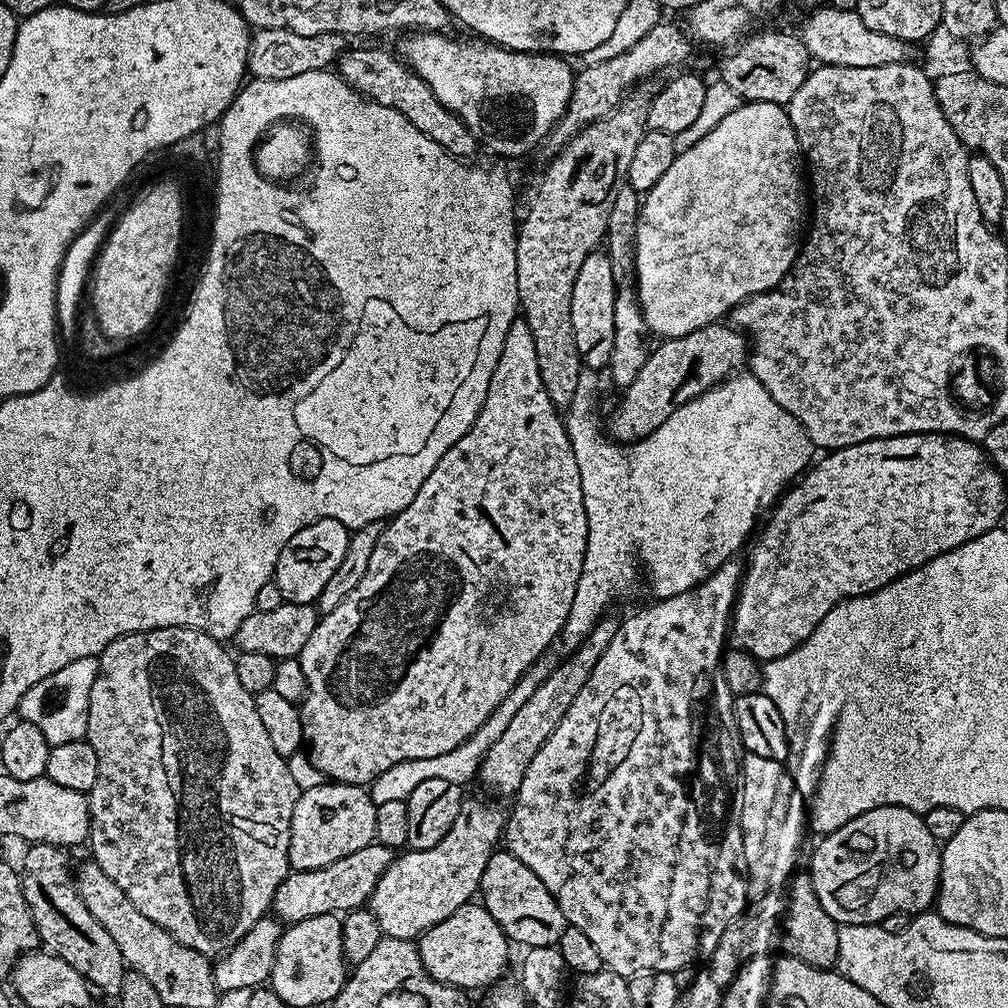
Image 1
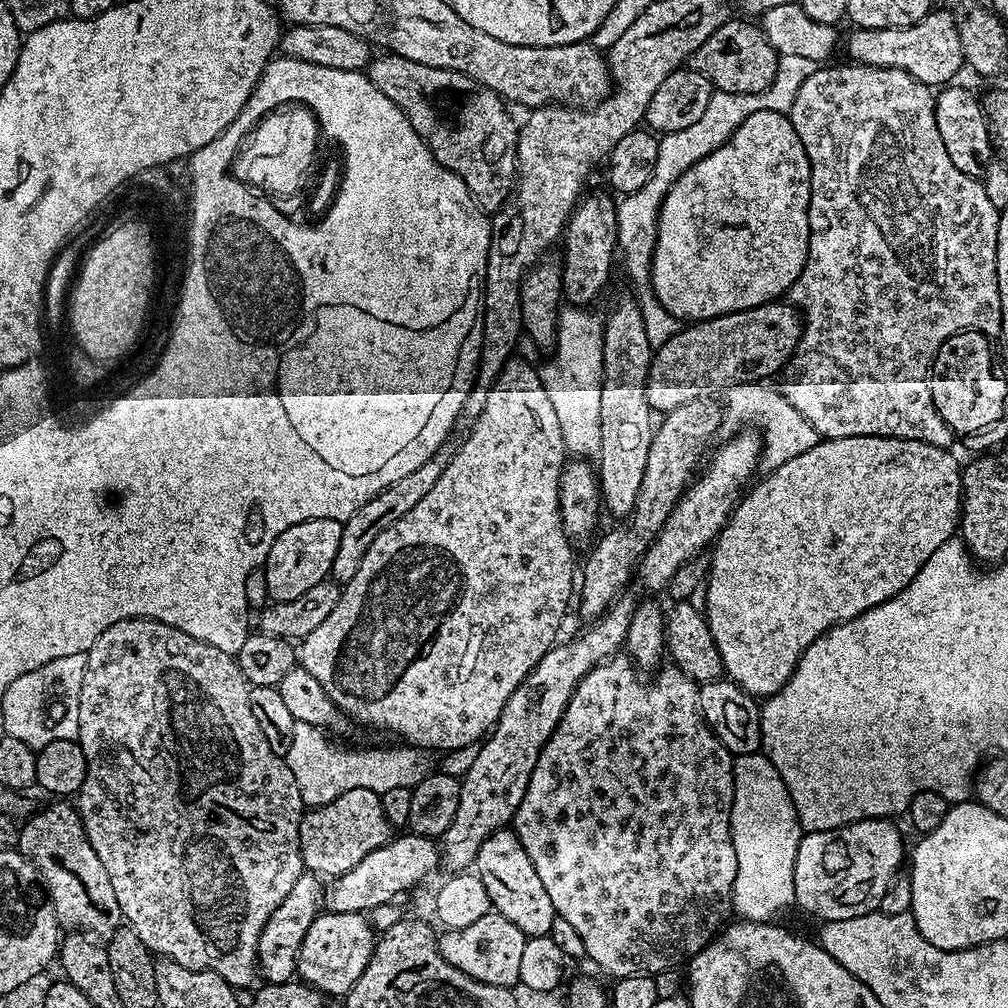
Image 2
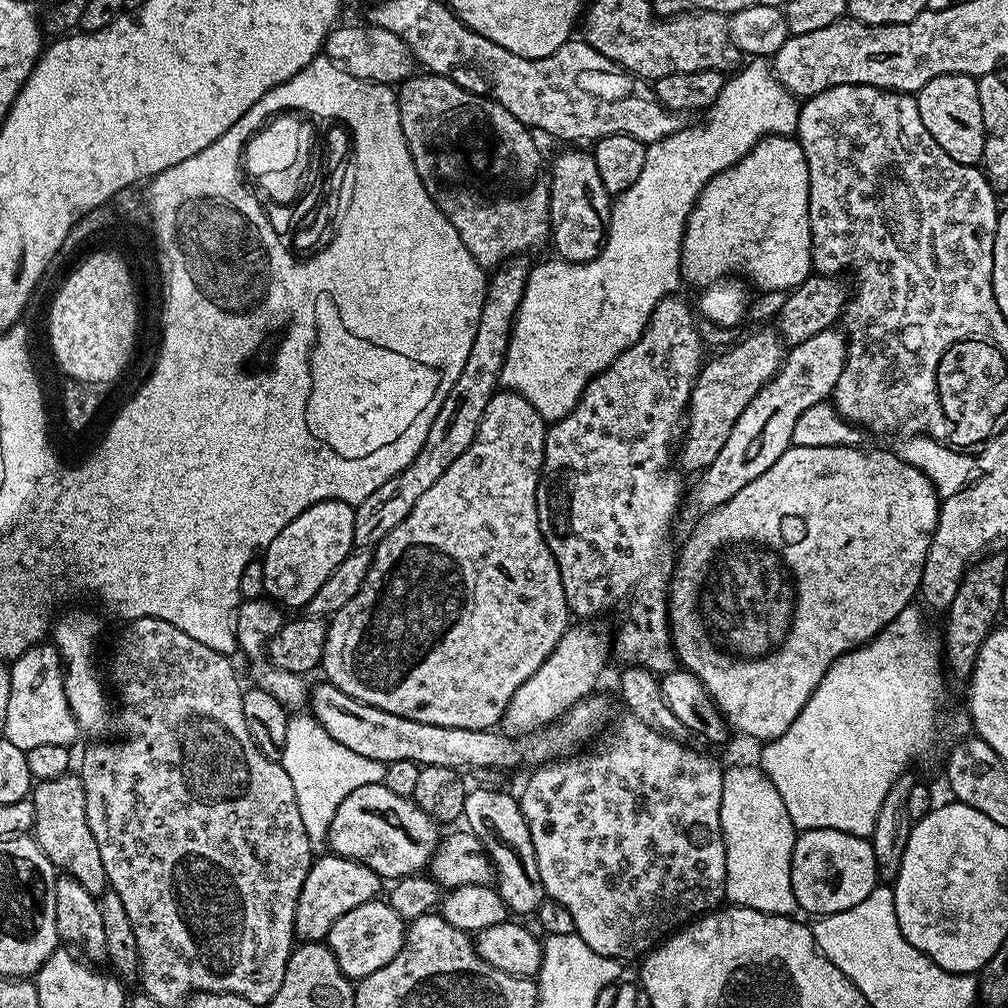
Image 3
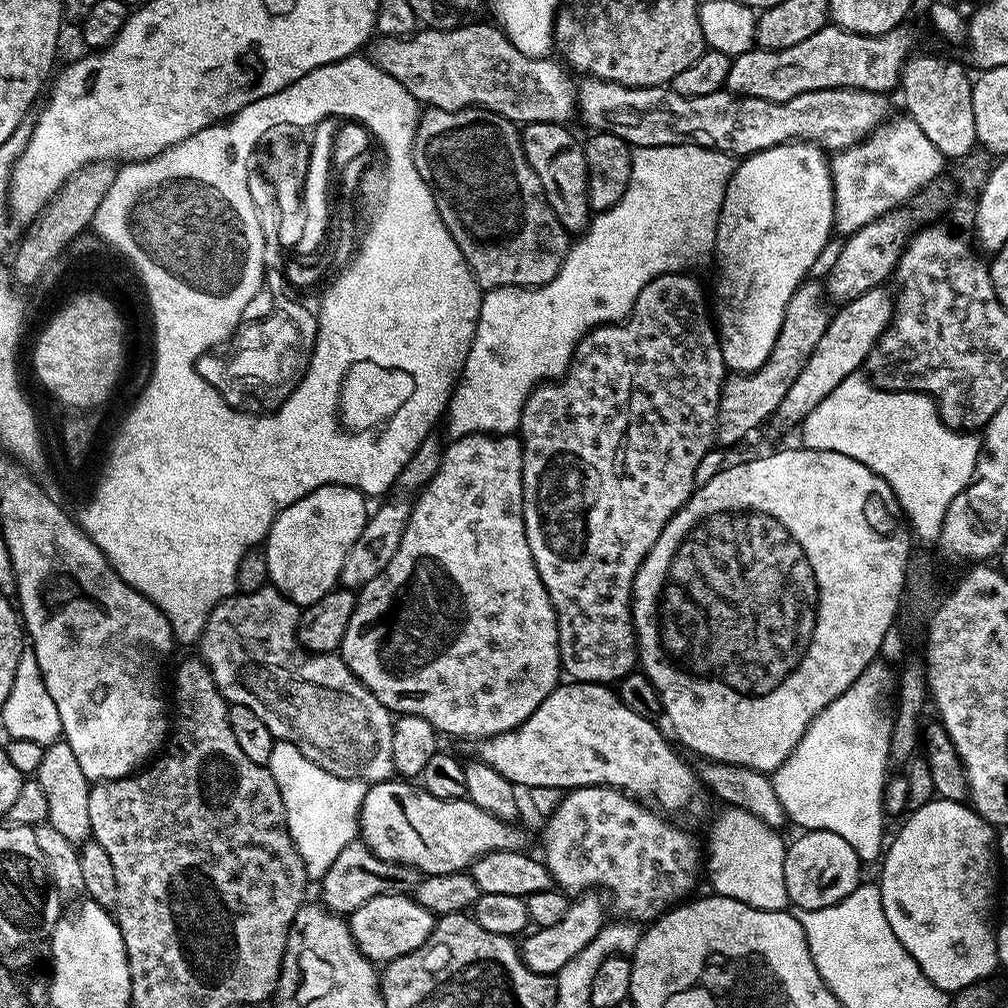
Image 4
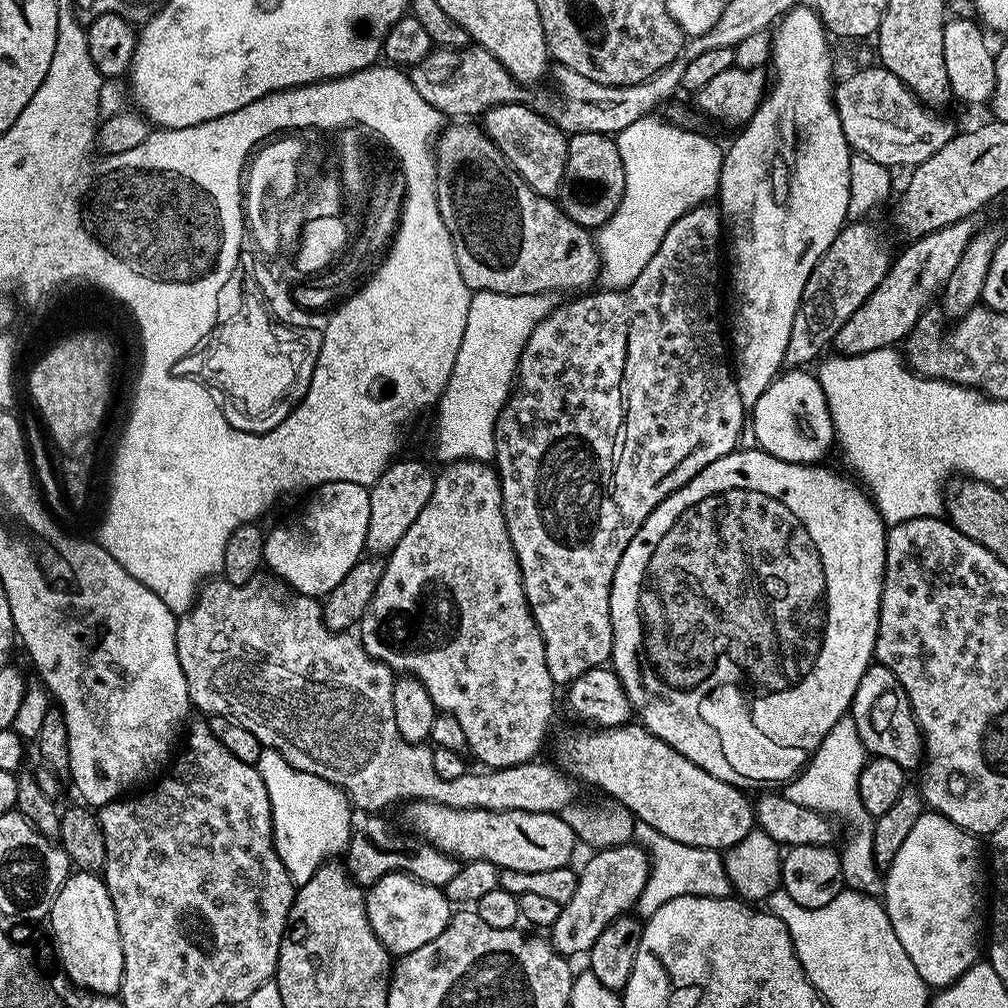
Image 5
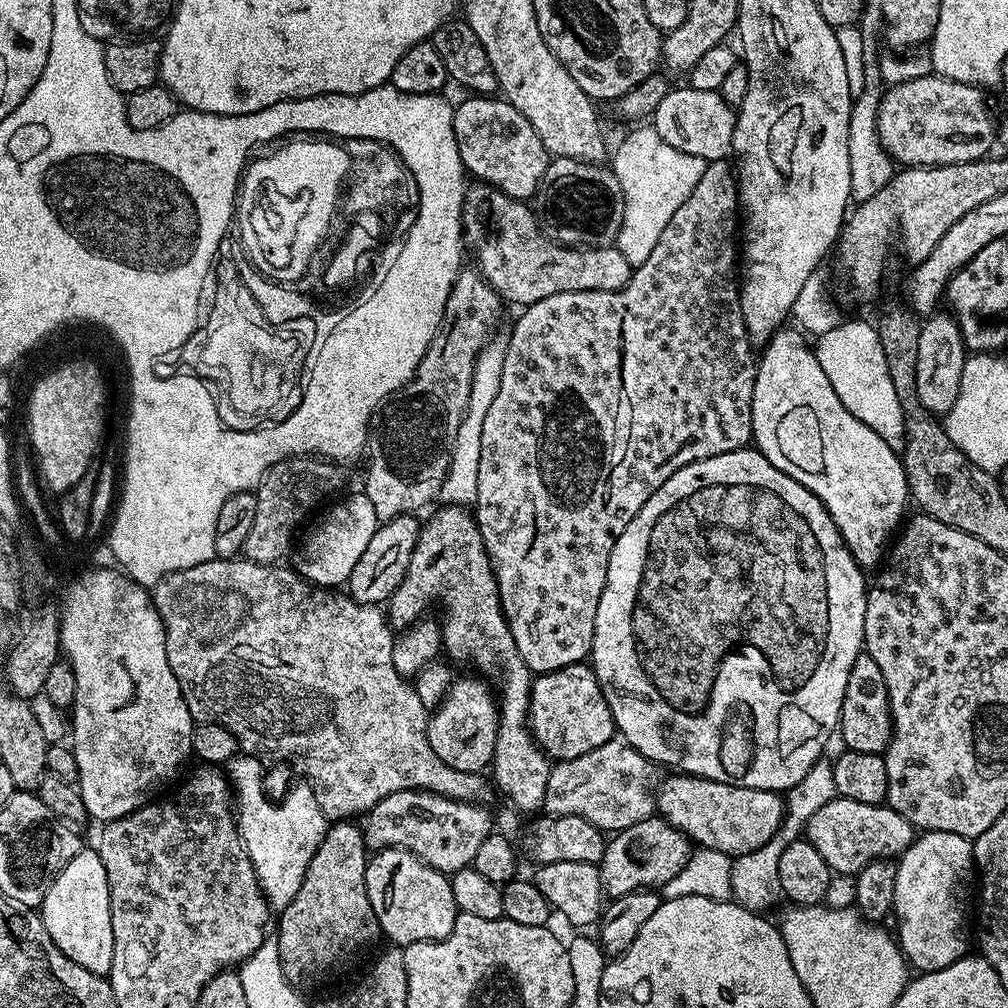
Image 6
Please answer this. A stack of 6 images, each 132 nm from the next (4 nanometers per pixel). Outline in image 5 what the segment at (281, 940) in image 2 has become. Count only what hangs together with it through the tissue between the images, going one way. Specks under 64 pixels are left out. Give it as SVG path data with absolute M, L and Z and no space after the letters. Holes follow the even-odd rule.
M368 814L364 821L355 825L351 838L348 839L346 849L346 867L349 876L361 886L377 884L386 874L391 872L404 872L414 877L418 882L429 884L435 888L444 888L454 874L458 874L460 864L455 856L448 856L432 844L421 840L415 834L399 836L386 821L383 815Z

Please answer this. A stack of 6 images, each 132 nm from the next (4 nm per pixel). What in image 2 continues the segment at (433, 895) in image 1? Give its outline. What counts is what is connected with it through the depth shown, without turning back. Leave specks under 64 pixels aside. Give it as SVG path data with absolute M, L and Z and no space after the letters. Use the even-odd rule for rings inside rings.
M628 594L613 600L608 611L599 620L589 623L581 636L553 646L521 682L518 690L510 694L496 727L479 745L474 764L460 780L458 810L454 822L450 822L442 837L442 864L445 869L449 868L449 873L471 869L482 842L515 821L526 786L530 786L530 774L534 774L534 766L538 766L538 758L554 734L576 687L591 668L597 668L625 647L630 618L636 606L637 601L631 600Z

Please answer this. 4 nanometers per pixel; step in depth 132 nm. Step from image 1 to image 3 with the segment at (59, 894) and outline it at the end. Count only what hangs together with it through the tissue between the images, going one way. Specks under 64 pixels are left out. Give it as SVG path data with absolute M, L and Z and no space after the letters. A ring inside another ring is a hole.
M65 774L39 781L30 799L34 806L31 835L36 845L63 875L73 876L92 896L99 897L108 884L108 875L102 866L102 854L98 854L98 842L94 842L94 834L90 834L90 822L86 822L86 794L79 775Z

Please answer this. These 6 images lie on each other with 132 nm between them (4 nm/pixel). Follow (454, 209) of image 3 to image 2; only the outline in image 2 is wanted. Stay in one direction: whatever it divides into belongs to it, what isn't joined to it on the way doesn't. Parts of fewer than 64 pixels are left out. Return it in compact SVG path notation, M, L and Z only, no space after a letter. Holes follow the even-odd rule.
M391 54L377 55L368 65L366 74L370 82L374 82L374 86L378 86L382 94L386 94L386 98L390 98L390 102L404 111L410 126L414 126L417 134L424 139L437 162L451 172L458 173L462 182L466 182L470 194L481 208L499 210L504 207L516 182L518 124L517 121L512 121L512 116L508 113L509 105L498 93L491 92L485 84L479 84L461 72L426 66L422 62L410 62L410 58Z

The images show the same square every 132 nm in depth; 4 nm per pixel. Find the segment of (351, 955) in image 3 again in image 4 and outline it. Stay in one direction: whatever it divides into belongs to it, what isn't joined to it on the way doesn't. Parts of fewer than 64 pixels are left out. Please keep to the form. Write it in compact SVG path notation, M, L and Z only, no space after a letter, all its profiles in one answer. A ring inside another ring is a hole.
M382 894L358 906L358 910L354 910L347 917L347 922L354 942L358 950L362 950L365 958L373 962L387 962L402 954L410 954L418 950L418 946L422 946L426 938L430 938L437 917L433 916L430 910L426 910L426 906L419 904L411 895Z

